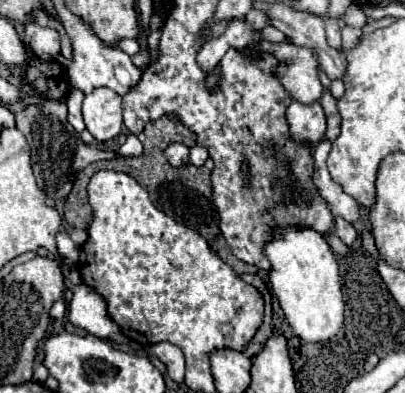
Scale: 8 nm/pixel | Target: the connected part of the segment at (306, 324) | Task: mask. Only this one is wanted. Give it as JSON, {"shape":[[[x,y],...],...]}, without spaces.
{"shape":[[[267,226],[269,240],[263,244],[263,254],[271,262],[271,290],[287,316],[295,334],[305,342],[327,342],[343,326],[343,294],[339,282],[339,266],[325,238],[311,226]]]}

